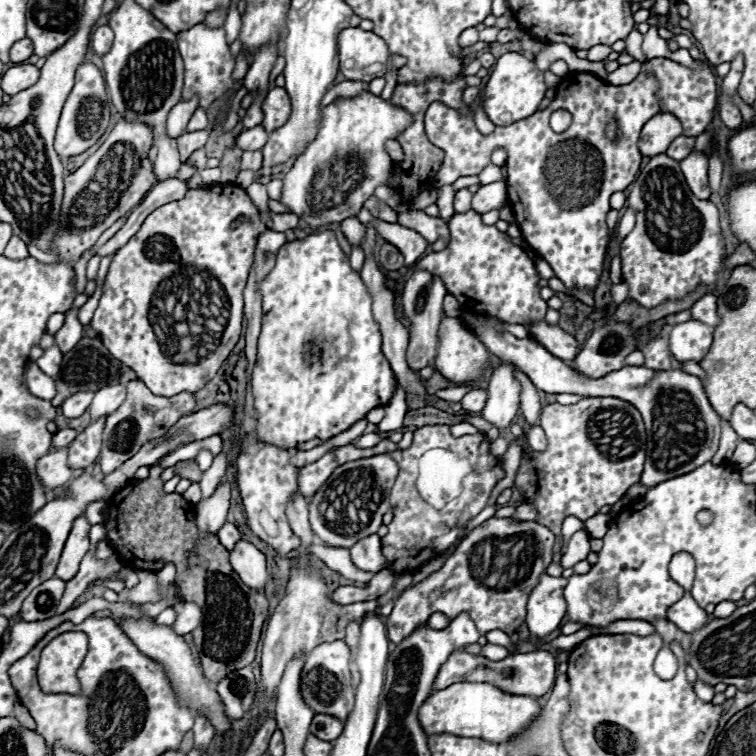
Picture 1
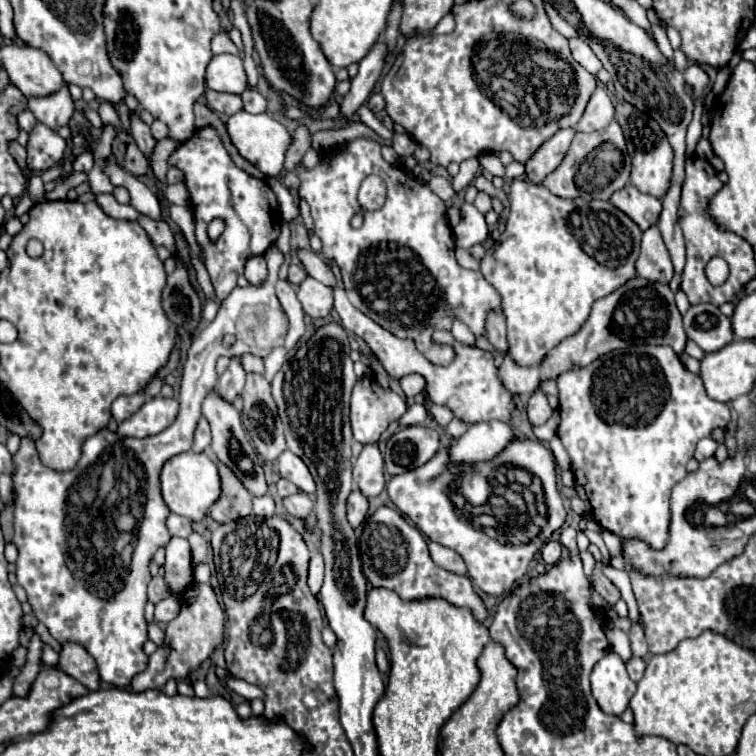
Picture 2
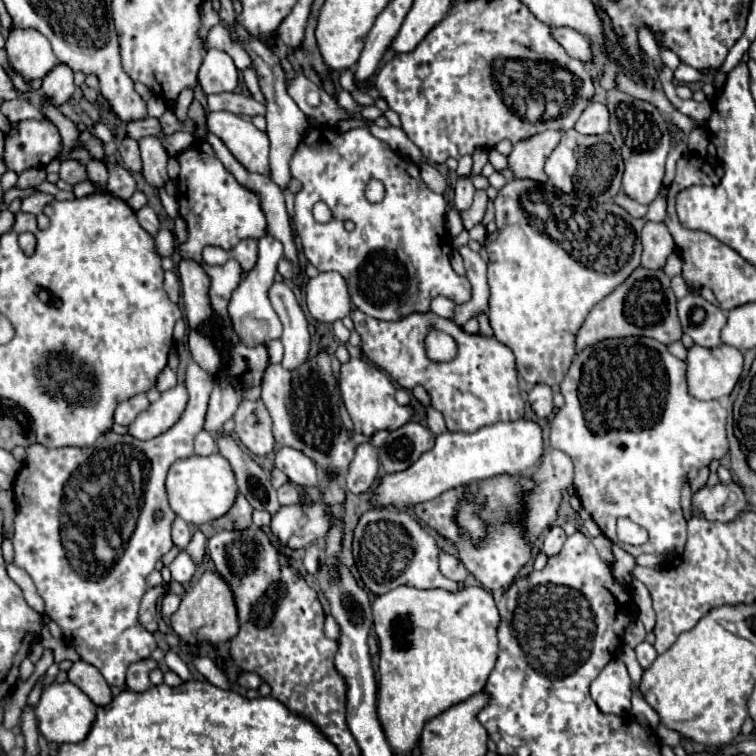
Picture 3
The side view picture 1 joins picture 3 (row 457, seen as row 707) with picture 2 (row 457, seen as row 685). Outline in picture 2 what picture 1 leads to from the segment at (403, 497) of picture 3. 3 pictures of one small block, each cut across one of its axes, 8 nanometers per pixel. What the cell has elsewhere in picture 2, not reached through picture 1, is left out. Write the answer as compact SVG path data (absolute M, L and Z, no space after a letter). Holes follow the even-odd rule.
M502 420L478 422L468 428L464 436L450 444L450 456L456 464L472 464L494 458L510 440L514 430Z

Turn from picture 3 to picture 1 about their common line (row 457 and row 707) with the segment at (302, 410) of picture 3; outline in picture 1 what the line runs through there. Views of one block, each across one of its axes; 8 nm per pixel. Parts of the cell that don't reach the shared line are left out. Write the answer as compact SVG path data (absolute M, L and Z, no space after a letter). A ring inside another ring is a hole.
M344 640L318 644L306 654L306 662L300 672L300 694L314 714L330 714L340 722L346 722L354 708L354 688L350 686L350 648Z

